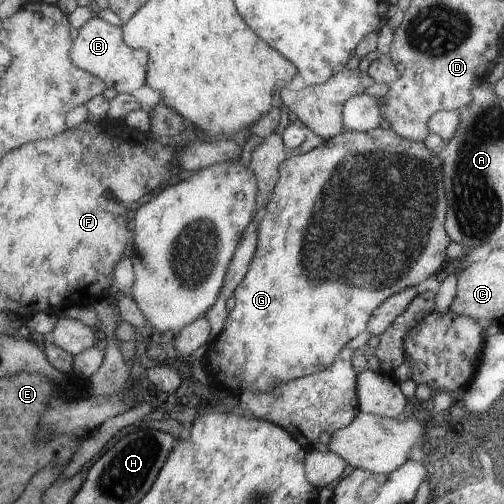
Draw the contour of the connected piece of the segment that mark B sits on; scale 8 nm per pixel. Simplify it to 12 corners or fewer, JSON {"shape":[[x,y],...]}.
{"shape":[[94,16],[80,28],[71,60],[130,93],[144,84],[148,52],[123,29]]}

